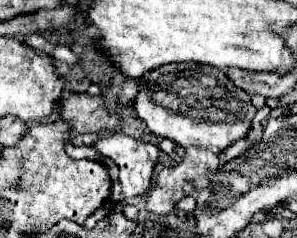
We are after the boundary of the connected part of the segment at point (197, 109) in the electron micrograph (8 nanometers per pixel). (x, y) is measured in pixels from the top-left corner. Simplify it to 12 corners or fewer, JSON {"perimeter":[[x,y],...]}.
{"perimeter":[[162,65],[134,111],[158,137],[216,151],[256,115],[220,69]]}

